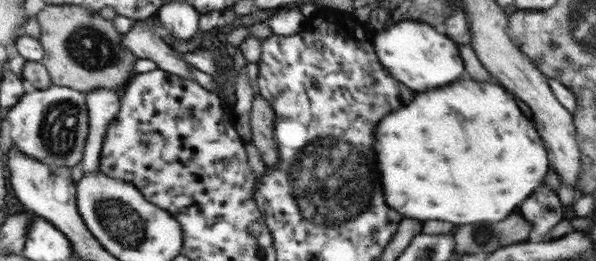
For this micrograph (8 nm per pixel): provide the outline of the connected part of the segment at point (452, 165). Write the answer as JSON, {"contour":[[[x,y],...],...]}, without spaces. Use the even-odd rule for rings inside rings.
{"contour":[[[463,76],[449,83],[449,87],[417,93],[417,99],[413,99],[409,107],[393,111],[393,115],[381,123],[377,151],[381,151],[381,171],[385,171],[385,191],[389,191],[389,203],[393,203],[401,215],[419,221],[439,219],[455,225],[475,221],[493,223],[507,217],[542,184],[550,164],[546,147],[535,133],[535,123],[525,119],[515,101],[499,85]]]}

